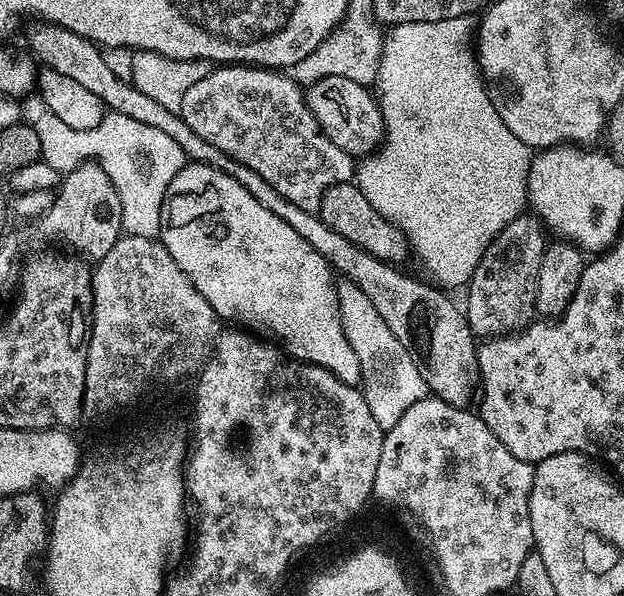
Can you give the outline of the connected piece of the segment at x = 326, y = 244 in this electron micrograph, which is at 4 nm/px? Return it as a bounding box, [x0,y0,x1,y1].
[26,22,480,408]

